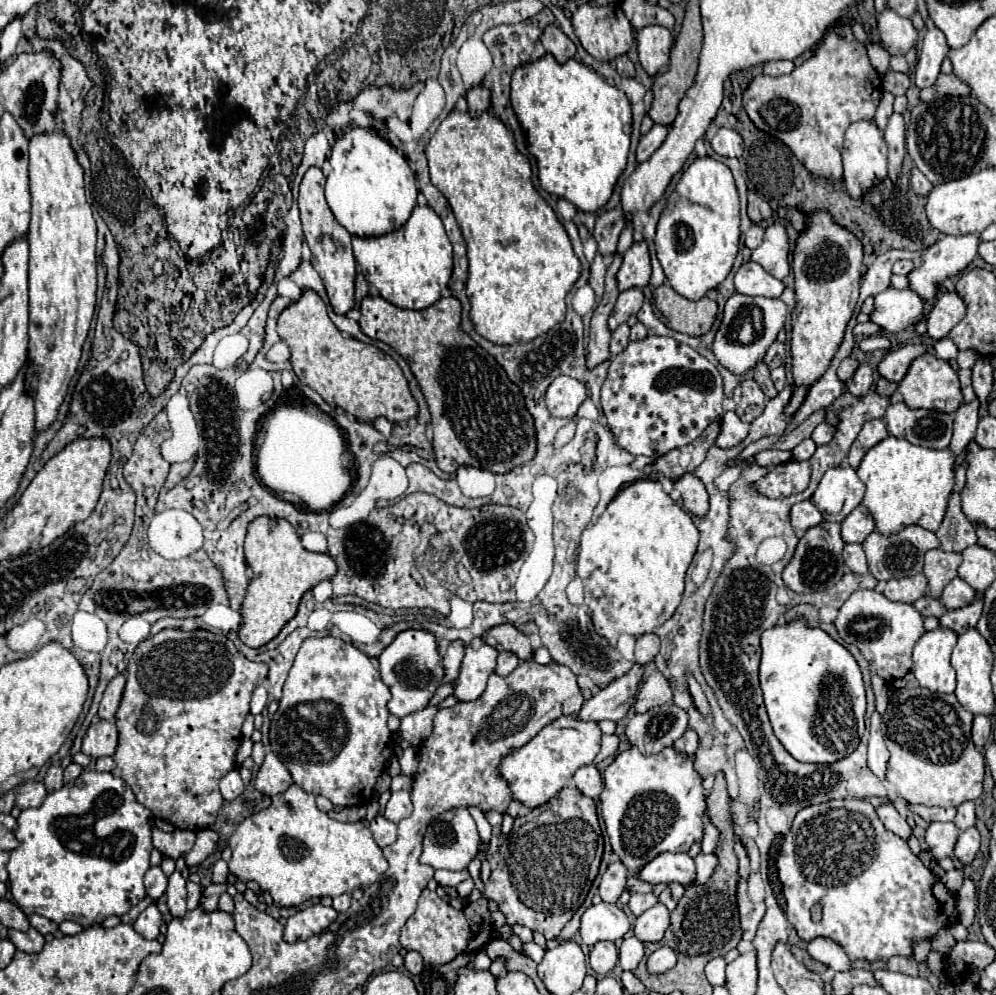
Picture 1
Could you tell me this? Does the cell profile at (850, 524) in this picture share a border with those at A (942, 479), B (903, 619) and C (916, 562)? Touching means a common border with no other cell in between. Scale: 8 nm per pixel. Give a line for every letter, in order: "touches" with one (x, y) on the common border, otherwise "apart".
A: touches (869, 513)
B: apart
C: touches (866, 537)

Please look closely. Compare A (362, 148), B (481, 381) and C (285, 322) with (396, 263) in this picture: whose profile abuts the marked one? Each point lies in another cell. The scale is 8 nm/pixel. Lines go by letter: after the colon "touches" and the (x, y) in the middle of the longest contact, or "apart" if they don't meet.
A: touches (388, 231)
B: touches (405, 307)
C: apart

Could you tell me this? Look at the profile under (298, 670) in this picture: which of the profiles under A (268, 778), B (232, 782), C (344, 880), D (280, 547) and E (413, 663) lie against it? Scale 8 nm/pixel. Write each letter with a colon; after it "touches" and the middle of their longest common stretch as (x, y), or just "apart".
A: touches (283, 765)
B: apart
C: touches (304, 789)
D: apart
E: touches (389, 691)

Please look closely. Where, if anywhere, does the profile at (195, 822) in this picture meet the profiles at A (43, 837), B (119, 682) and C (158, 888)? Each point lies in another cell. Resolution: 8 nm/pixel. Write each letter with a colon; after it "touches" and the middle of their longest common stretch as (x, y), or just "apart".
A: touches (132, 792)
B: touches (121, 697)
C: apart

